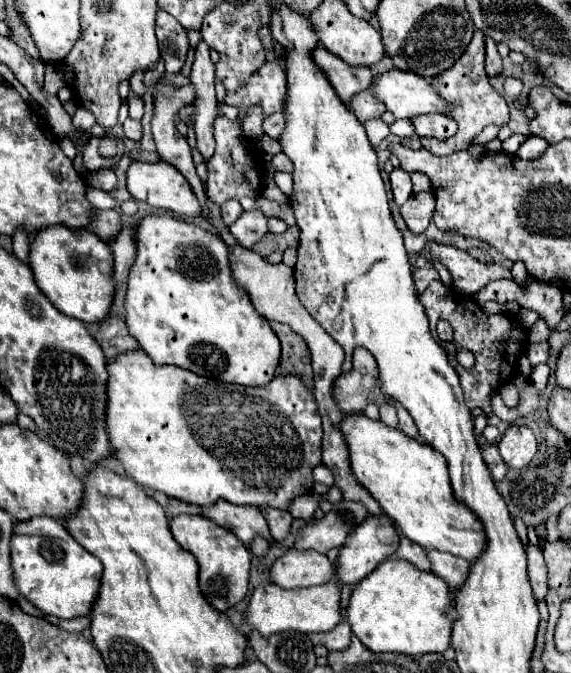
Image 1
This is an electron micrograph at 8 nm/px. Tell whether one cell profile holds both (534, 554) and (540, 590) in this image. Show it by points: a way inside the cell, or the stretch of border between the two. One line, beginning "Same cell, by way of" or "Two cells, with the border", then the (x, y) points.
Same cell, by way of (534, 572)

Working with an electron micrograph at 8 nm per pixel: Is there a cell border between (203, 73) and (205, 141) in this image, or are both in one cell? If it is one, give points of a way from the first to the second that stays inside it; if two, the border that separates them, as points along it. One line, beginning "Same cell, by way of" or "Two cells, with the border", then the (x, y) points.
Same cell, by way of (209, 107)

